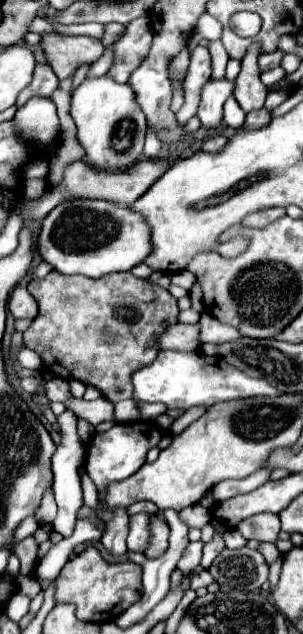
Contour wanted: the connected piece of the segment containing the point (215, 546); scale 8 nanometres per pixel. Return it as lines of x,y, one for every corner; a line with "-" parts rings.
216,530
216,536
212,542
208,542
204,546
204,556
202,556
202,566
208,568
212,564
212,560
224,550
224,540
222,540
222,530

